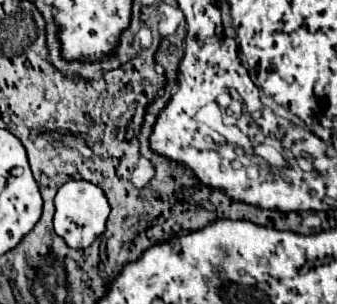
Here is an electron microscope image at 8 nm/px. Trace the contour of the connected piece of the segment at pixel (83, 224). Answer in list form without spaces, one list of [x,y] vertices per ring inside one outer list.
[[[68,181],[56,193],[54,229],[72,249],[86,249],[88,245],[92,245],[94,239],[98,235],[102,235],[108,215],[110,215],[110,205],[108,205],[102,189],[88,181]]]

